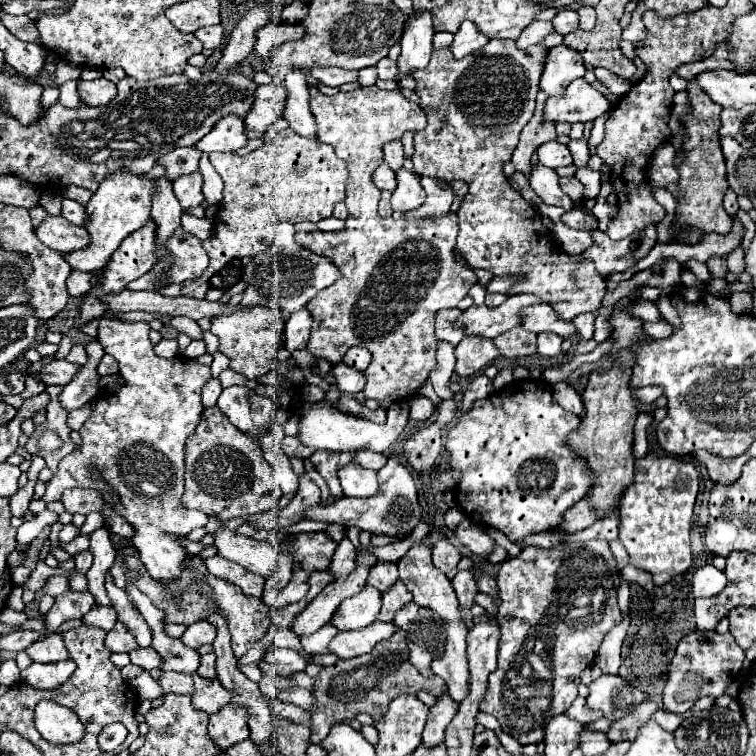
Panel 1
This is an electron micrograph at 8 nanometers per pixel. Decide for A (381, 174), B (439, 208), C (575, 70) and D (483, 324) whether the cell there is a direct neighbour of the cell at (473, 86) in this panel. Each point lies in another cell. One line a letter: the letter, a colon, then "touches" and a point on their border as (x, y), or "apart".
A: apart
B: touches (432, 177)
C: touches (539, 78)
D: touches (527, 292)

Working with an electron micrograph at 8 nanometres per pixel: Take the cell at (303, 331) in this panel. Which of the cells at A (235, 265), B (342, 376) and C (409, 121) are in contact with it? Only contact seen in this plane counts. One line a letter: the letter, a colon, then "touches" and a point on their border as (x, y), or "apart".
A: apart
B: apart
C: touches (311, 325)

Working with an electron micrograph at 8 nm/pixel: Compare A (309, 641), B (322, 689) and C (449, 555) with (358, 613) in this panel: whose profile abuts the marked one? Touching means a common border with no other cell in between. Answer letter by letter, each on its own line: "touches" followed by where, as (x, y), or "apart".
A: touches (335, 625)
B: apart
C: apart

